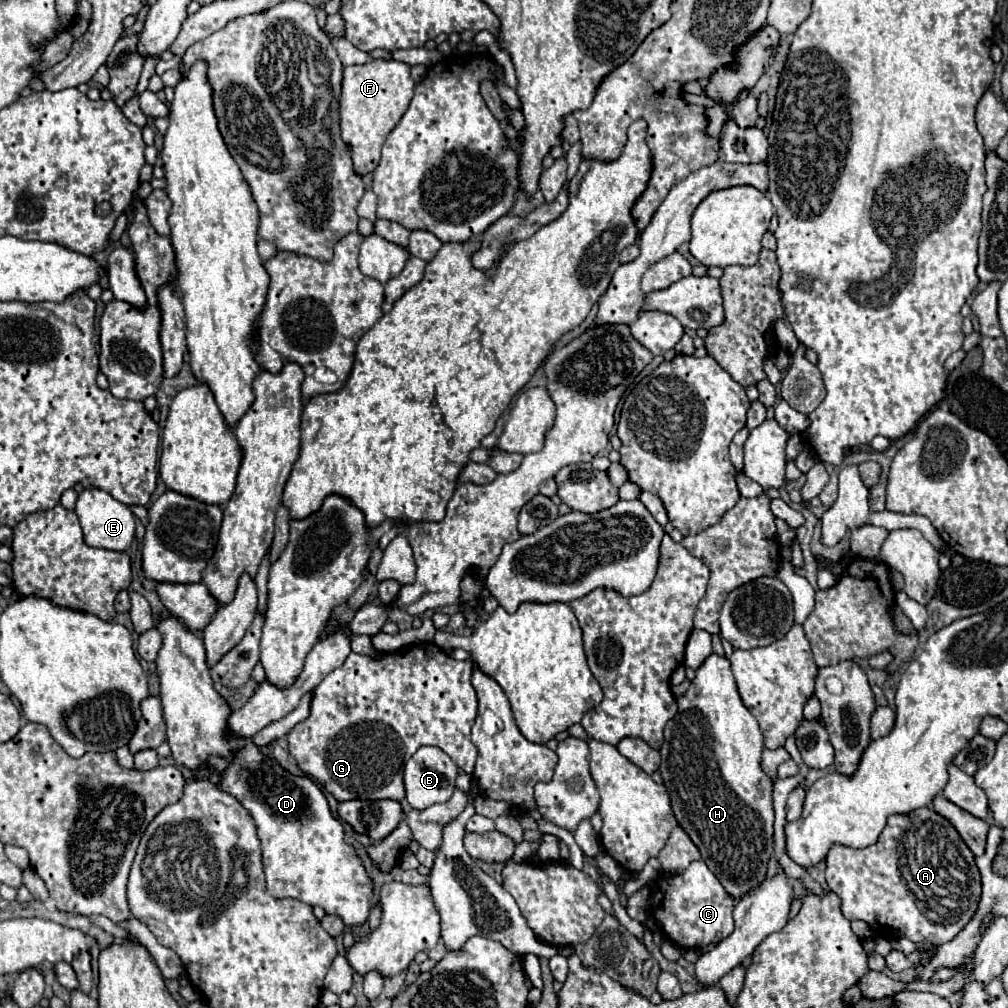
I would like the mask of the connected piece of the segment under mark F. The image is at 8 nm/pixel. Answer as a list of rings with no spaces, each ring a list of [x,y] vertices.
[[[372,60],[364,66],[344,68],[340,94],[340,128],[342,140],[352,148],[352,162],[358,176],[364,176],[380,162],[380,148],[386,136],[400,122],[414,96],[416,82],[410,76],[410,66],[396,60]]]

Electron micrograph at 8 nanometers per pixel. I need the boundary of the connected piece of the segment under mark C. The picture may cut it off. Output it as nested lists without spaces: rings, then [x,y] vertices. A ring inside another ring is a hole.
[[[692,862],[680,876],[668,876],[652,886],[650,914],[660,920],[664,934],[682,948],[704,948],[728,938],[734,928],[732,910],[736,900],[724,890],[720,880],[700,862]]]

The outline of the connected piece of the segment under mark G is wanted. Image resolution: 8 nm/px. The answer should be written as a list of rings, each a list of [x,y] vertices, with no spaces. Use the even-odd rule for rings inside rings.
[[[418,644],[418,646],[412,646],[410,650],[406,652],[394,652],[394,654],[386,654],[384,658],[380,660],[372,660],[368,656],[360,656],[360,654],[350,654],[346,658],[346,662],[332,670],[314,690],[314,698],[312,698],[312,704],[310,704],[310,718],[296,724],[290,734],[288,734],[288,744],[290,744],[290,754],[296,758],[298,762],[298,768],[310,776],[312,780],[316,780],[320,786],[324,786],[338,802],[344,802],[344,800],[396,800],[396,802],[402,802],[404,800],[404,782],[402,782],[402,770],[404,770],[404,760],[408,760],[408,756],[412,756],[412,752],[416,752],[416,748],[420,746],[438,746],[440,750],[444,750],[458,768],[462,768],[466,774],[472,774],[474,770],[474,762],[476,762],[476,746],[472,744],[470,740],[470,728],[476,720],[476,708],[478,708],[478,700],[476,700],[476,692],[474,692],[474,686],[472,686],[472,674],[474,674],[476,666],[472,660],[466,660],[466,662],[458,662],[454,660],[452,656],[444,654],[436,644]]]

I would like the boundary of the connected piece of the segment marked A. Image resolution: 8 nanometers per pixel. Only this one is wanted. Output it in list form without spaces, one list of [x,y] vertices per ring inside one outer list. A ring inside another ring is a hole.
[[[930,808],[890,816],[880,840],[868,848],[832,848],[826,856],[826,884],[842,900],[842,914],[848,920],[864,920],[884,938],[896,932],[914,944],[930,942],[936,946],[952,940],[968,924],[980,900],[974,854],[956,828]],[[906,828],[908,854],[898,854]]]

